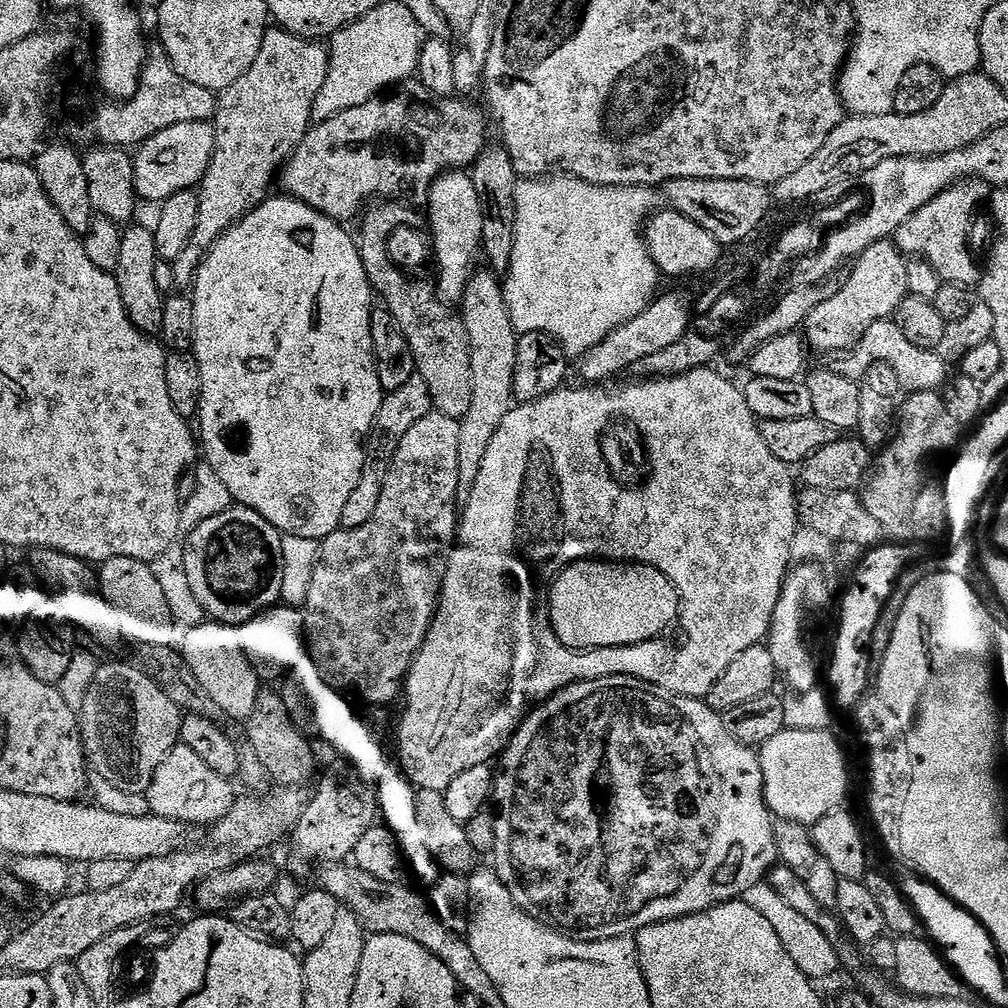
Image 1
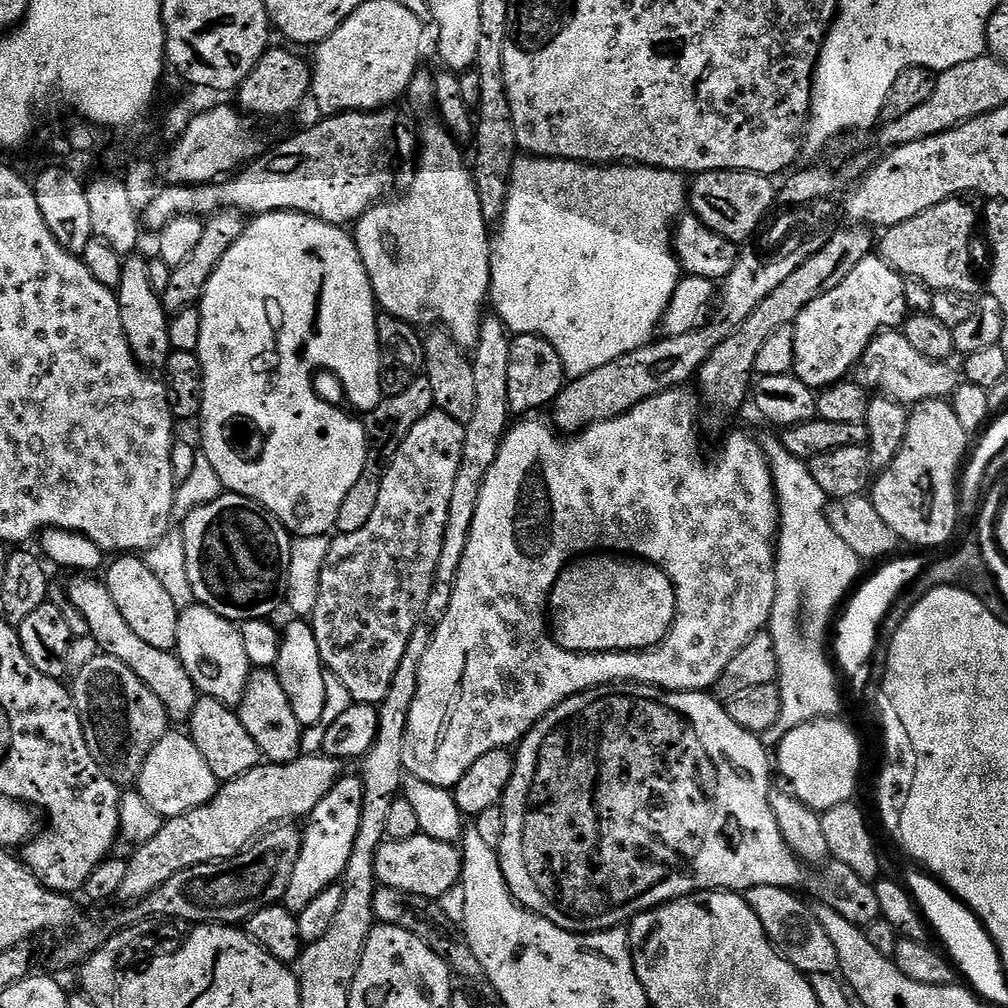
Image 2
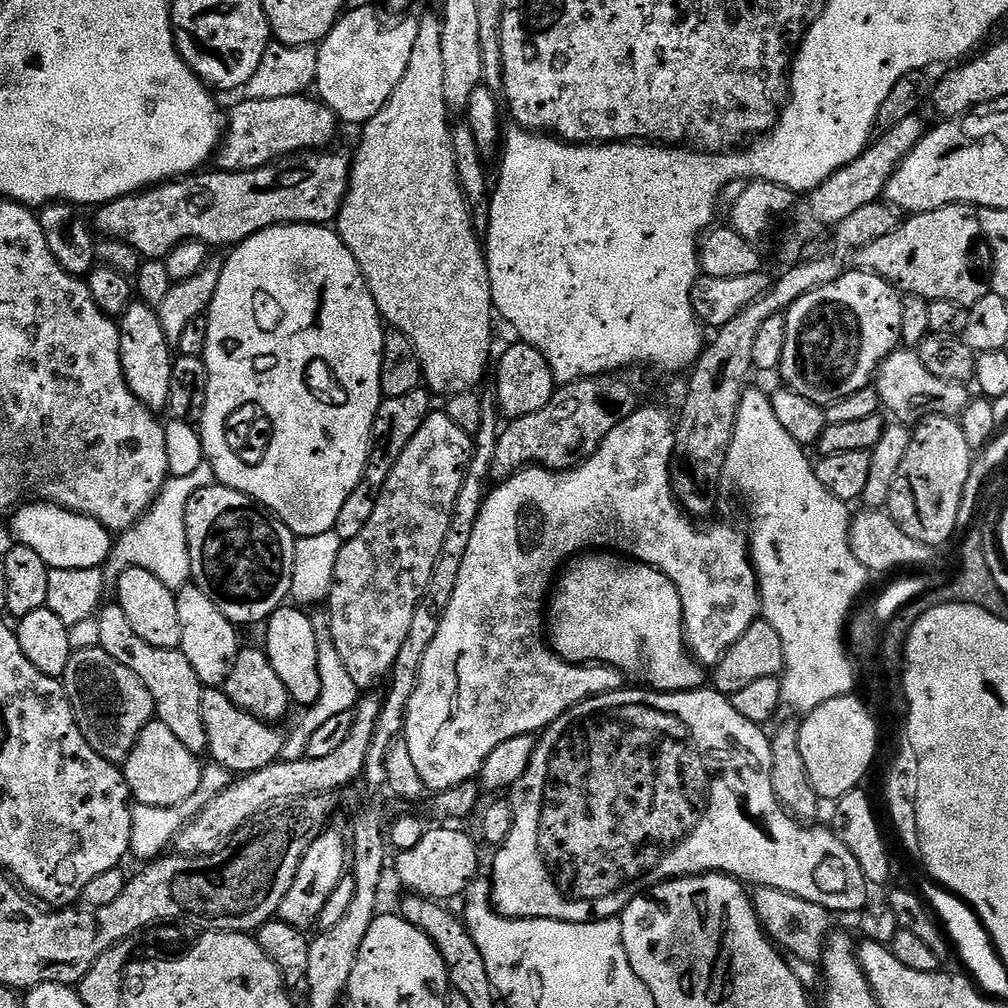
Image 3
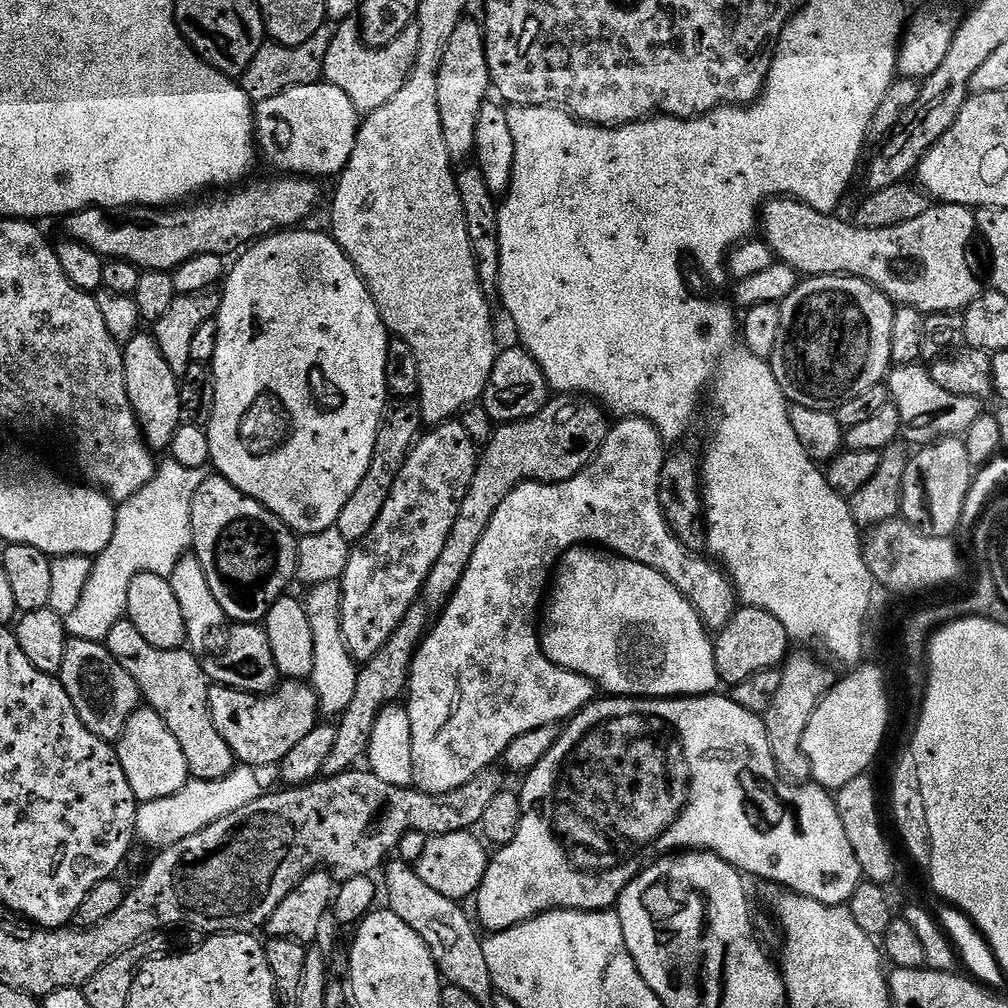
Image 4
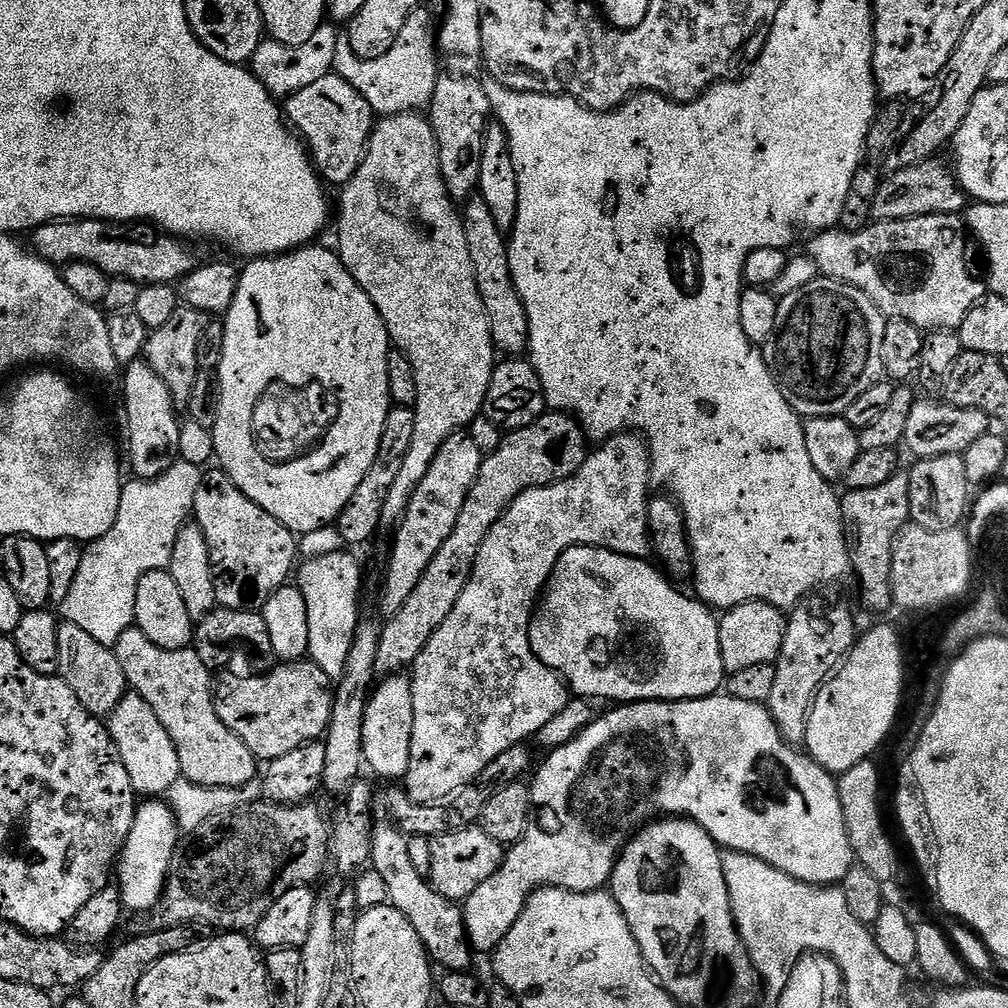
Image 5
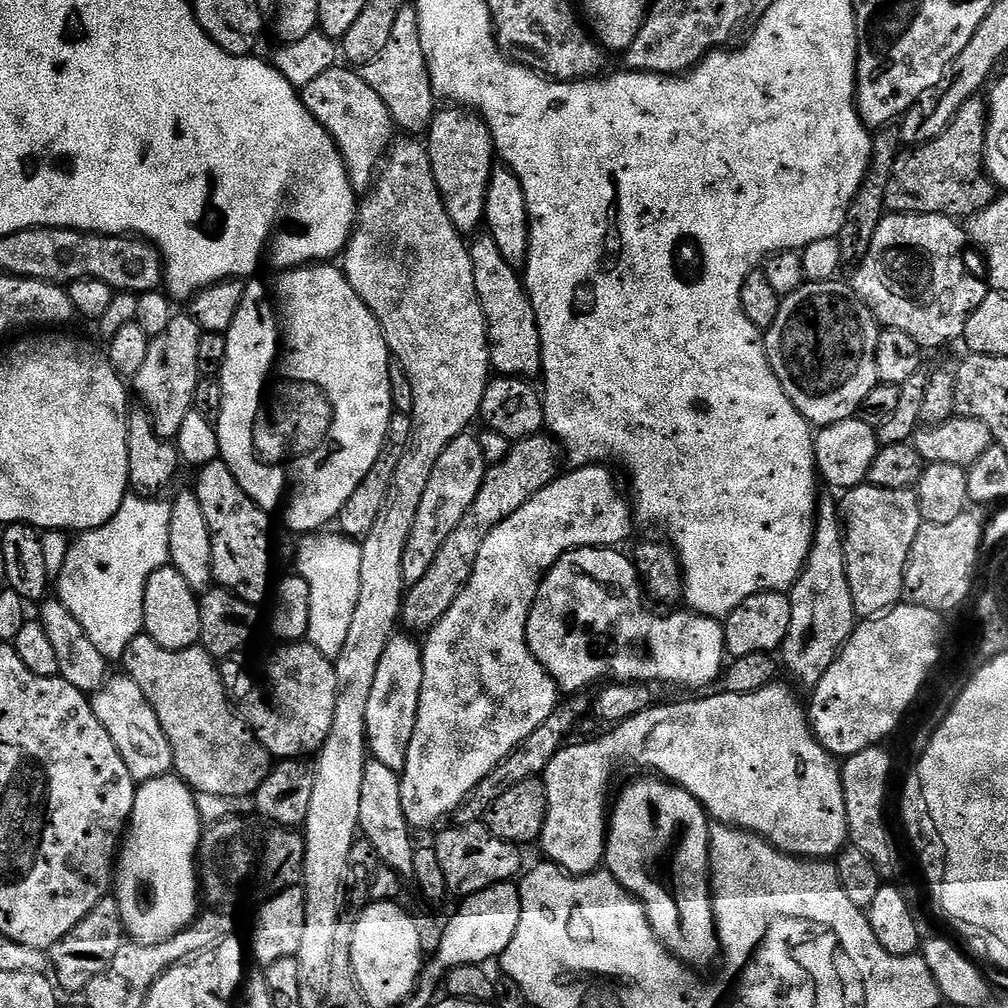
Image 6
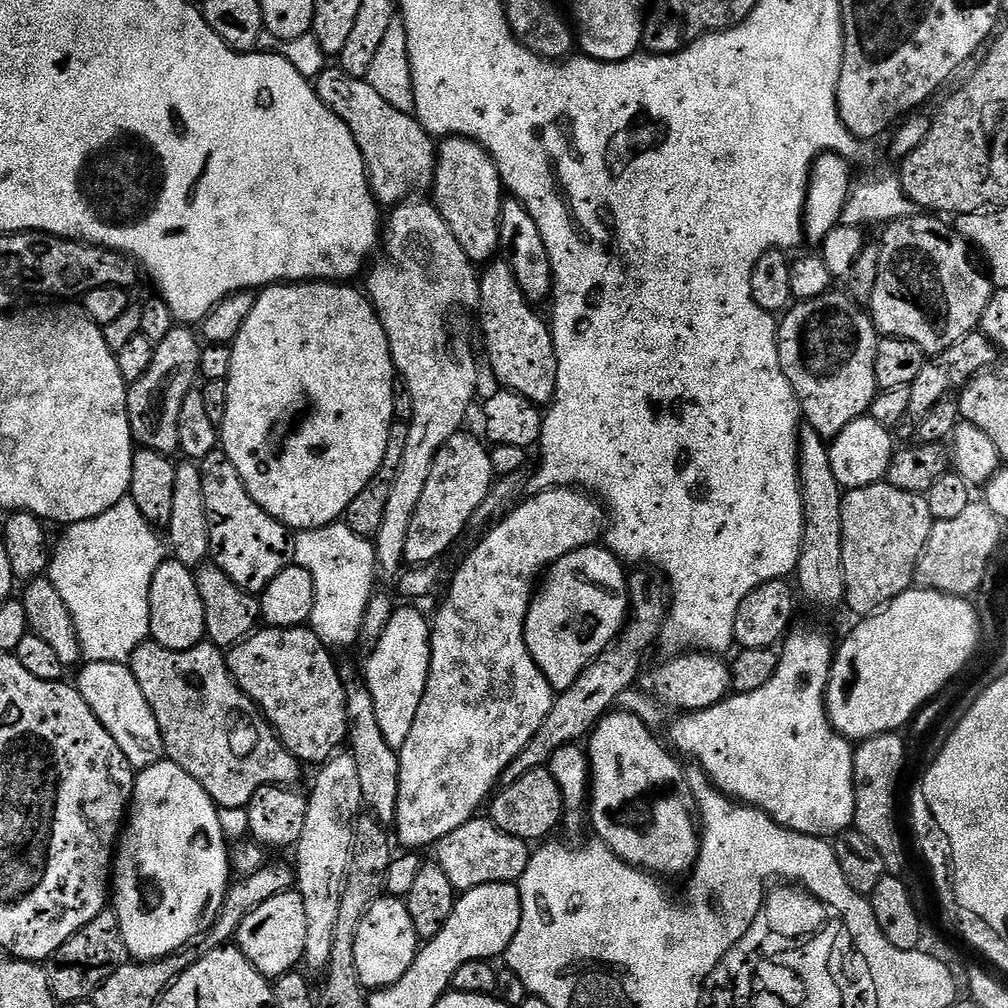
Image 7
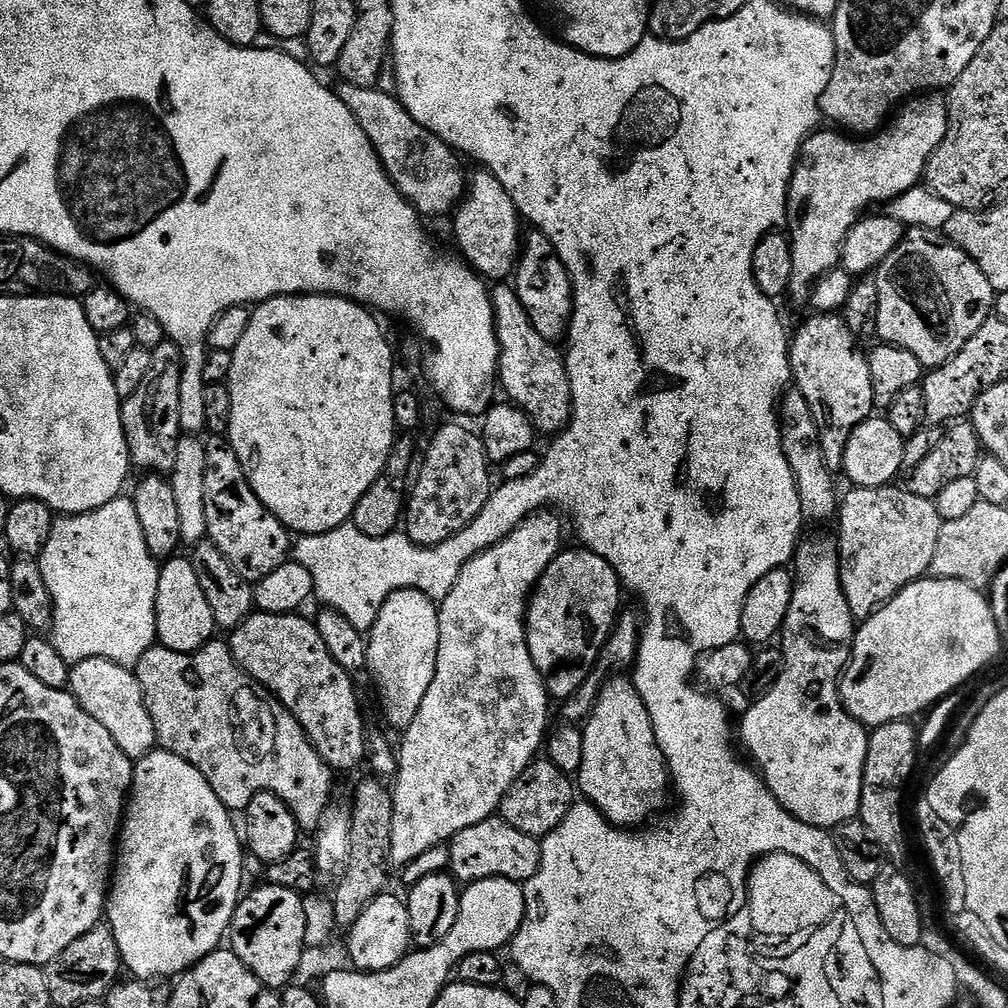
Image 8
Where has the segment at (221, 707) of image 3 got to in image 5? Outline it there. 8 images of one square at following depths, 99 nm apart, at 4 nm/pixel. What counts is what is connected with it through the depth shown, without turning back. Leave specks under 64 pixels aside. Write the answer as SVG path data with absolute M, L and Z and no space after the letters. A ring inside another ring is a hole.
M290 660L287 662L277 663L276 667L271 668L269 672L261 672L259 674L251 674L241 682L237 688L232 688L224 697L216 700L216 713L218 718L222 718L222 722L226 722L226 726L234 734L238 734L238 738L242 738L242 742L246 742L246 746L253 754L256 755L257 761L267 762L274 758L282 758L282 754L290 754L290 750L298 750L298 746L310 744L319 741L321 737L328 731L328 724L332 721L332 698L334 695L334 681L322 671L322 666L318 666L313 660Z

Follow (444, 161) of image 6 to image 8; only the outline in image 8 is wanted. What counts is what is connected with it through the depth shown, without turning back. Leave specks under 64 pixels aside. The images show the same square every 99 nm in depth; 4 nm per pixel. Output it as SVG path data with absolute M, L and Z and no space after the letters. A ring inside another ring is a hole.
M476 170L473 176L471 173L464 198L455 209L451 220L452 232L456 235L455 247L459 255L467 260L485 281L504 282L515 273L522 247L522 217L510 194L506 194L506 186L502 186L502 182L498 182L494 174L486 170Z

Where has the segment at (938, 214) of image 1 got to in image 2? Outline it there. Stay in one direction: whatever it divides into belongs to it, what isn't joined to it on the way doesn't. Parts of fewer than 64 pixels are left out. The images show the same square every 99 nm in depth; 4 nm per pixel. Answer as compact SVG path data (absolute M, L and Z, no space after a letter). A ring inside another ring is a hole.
M953 198L938 202L938 206L930 206L930 210L922 210L914 218L902 222L898 226L887 229L884 236L878 240L878 255L880 259L885 260L887 264L901 276L910 280L921 280L926 287L931 288L933 292L942 290L954 290L970 297L975 297L976 280L972 277L972 231L978 224L978 212L967 204L967 199Z

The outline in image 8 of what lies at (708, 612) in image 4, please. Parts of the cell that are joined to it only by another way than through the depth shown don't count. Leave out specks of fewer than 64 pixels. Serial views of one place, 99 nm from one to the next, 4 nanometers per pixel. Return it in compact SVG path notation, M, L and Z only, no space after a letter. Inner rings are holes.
M555 511L533 512L509 536L502 538L502 542L466 562L462 574L458 574L458 582L454 582L454 590L439 601L438 666L434 670L434 682L430 682L430 690L426 690L414 722L403 729L404 741L400 748L398 744L396 788L394 784L391 789L393 865L414 862L425 850L451 842L466 826L478 826L478 822L493 819L506 790L537 759L539 752L536 751L539 748L541 751L545 743L550 697L528 649L526 605L540 575L565 547L563 523Z

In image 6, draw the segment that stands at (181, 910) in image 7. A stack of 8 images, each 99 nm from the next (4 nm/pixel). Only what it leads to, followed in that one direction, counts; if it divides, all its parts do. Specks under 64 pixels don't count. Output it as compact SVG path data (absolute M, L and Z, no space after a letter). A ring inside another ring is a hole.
M175 774L145 780L136 789L132 816L114 865L114 895L122 914L124 931L137 944L166 942L166 938L174 938L174 934L192 923L201 911L198 853L202 847L202 821L196 799L192 789Z

